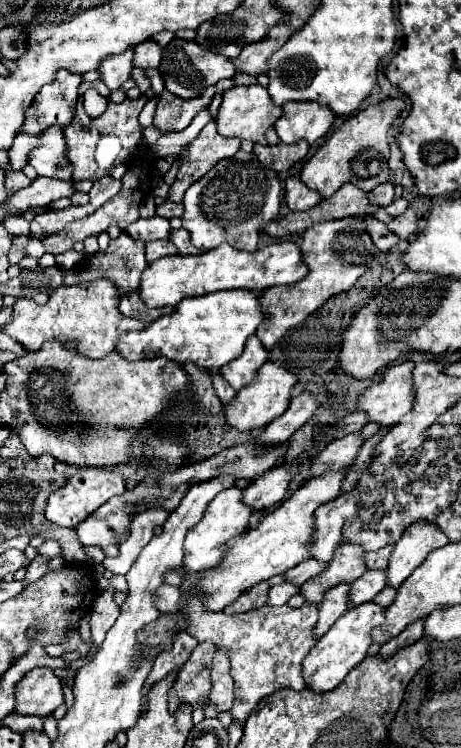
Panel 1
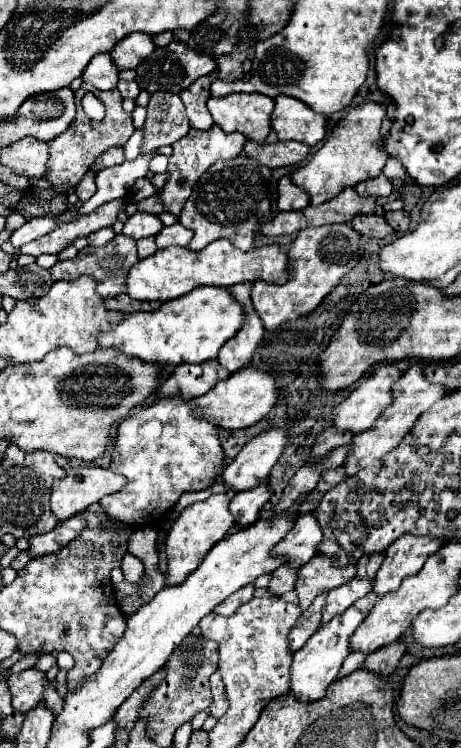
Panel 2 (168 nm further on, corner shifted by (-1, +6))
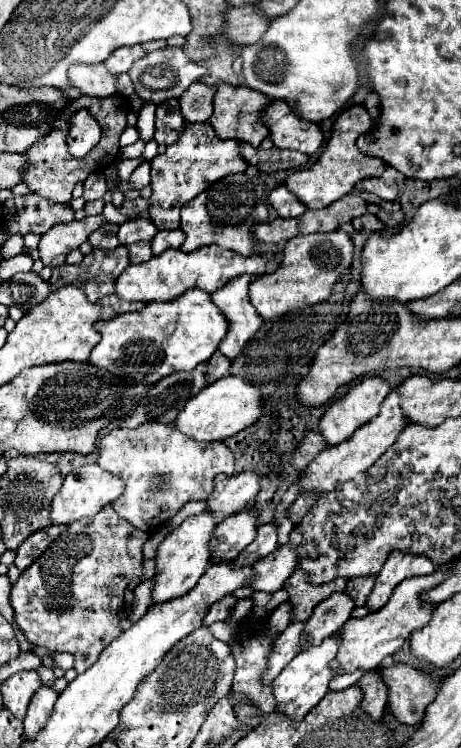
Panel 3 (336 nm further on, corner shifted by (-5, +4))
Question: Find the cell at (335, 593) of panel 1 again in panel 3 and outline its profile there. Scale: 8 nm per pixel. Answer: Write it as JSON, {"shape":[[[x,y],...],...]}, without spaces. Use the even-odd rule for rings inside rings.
{"shape":[[[290,622],[288,628],[278,636],[274,644],[274,652],[270,654],[270,672],[266,672],[266,680],[274,680],[286,664],[300,652],[300,636],[306,622]]]}

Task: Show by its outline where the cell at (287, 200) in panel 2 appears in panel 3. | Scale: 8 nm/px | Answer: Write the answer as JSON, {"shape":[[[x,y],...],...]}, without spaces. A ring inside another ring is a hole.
{"shape":[[[284,184],[276,186],[270,192],[268,202],[276,208],[280,218],[298,218],[298,216],[302,216],[302,212],[306,212],[306,206]]]}

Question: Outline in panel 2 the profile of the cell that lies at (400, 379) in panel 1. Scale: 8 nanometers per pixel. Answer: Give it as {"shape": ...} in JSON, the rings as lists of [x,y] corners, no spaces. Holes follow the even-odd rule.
{"shape":[[[384,364],[378,366],[362,384],[358,384],[352,394],[332,412],[338,432],[358,434],[374,426],[384,408],[392,404],[390,388],[400,376],[402,374],[392,364]]]}

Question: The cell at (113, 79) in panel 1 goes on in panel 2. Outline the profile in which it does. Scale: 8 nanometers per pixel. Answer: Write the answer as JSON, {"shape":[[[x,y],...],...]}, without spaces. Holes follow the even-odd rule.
{"shape":[[[98,54],[90,60],[80,78],[98,90],[112,90],[118,84],[118,68],[114,66],[110,54]]]}

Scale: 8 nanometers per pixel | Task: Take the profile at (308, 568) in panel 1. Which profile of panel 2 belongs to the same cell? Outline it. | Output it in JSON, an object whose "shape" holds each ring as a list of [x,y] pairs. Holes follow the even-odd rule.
{"shape":[[[282,564],[282,566],[278,566],[278,570],[272,572],[268,592],[274,596],[282,596],[284,592],[294,590],[294,584],[296,584],[296,570],[288,564]]]}

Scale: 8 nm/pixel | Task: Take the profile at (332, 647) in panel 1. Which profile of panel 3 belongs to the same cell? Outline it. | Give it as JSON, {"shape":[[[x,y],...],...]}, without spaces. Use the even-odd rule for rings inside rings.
{"shape":[[[340,634],[326,636],[320,646],[312,646],[296,654],[296,658],[280,672],[280,676],[276,676],[272,686],[274,686],[274,696],[276,696],[276,708],[282,714],[298,722],[326,696],[328,684],[336,676],[336,672],[330,668],[330,662],[336,658],[340,642],[342,642]]]}

